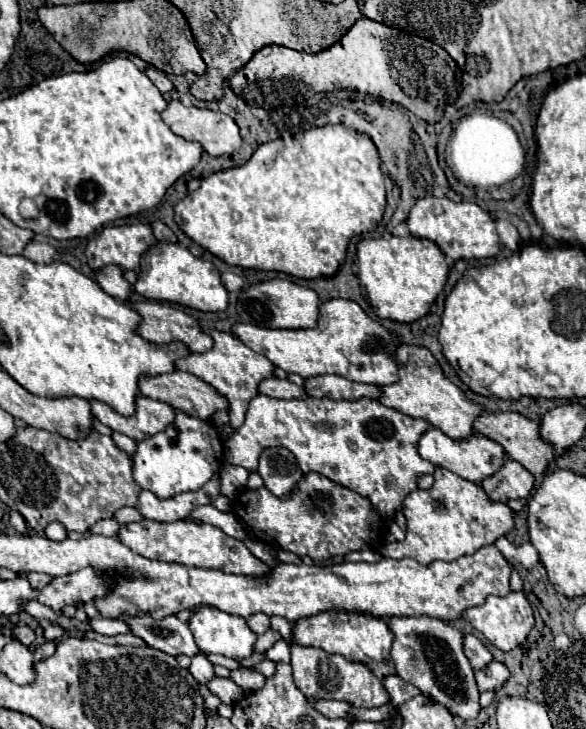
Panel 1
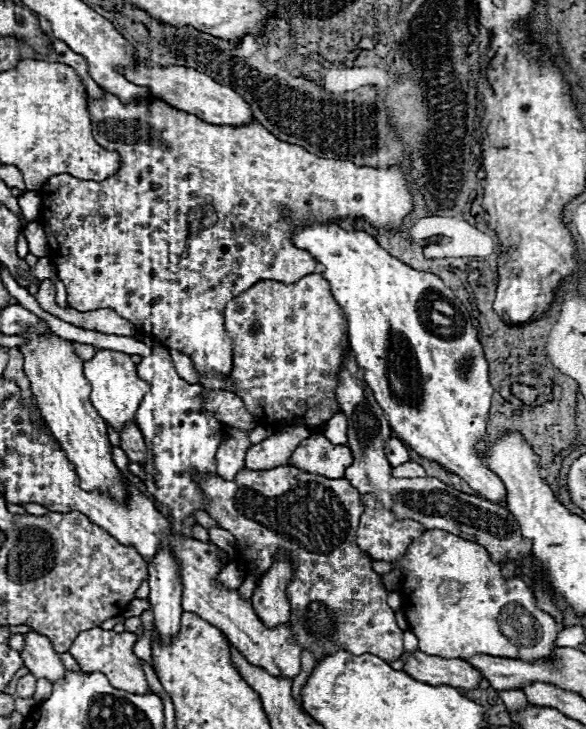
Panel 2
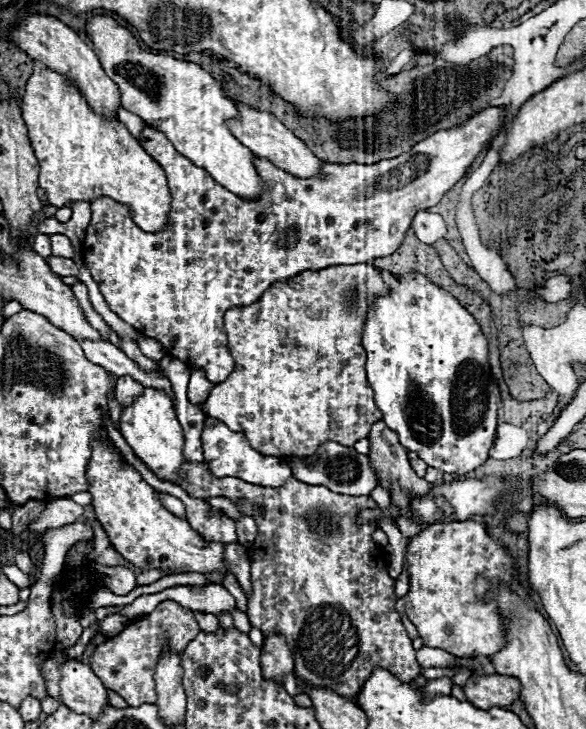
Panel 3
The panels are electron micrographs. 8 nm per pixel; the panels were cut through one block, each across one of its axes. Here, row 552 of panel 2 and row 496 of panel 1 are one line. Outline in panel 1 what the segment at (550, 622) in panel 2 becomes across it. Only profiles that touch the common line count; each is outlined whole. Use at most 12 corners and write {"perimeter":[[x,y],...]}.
{"perimeter":[[436,468],[410,492],[406,538],[380,552],[458,560],[514,528],[480,484]]}

